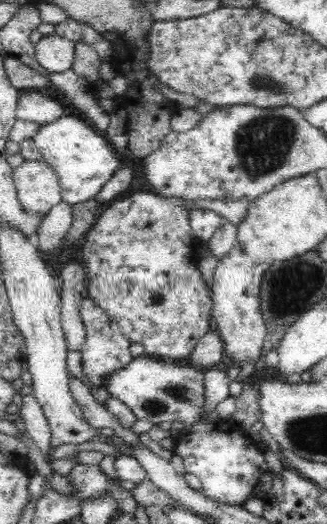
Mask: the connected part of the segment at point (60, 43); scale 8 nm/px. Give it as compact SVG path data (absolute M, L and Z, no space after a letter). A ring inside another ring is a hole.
M53 34L42 36L35 44L36 60L49 72L69 70L74 62L75 42L67 37Z

